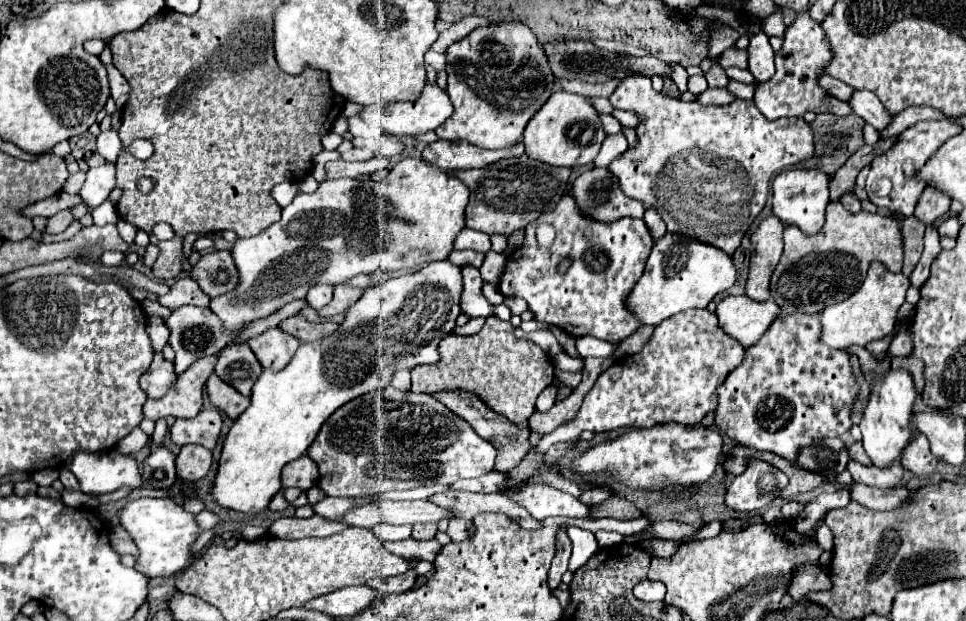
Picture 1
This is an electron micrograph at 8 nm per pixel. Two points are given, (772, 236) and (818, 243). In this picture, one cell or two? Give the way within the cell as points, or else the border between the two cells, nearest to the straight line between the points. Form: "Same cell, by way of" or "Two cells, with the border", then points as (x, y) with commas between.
Two cells, with the border (770, 299), (770, 277), (773, 275), (773, 270), (781, 259), (784, 250), (783, 232), (786, 225)

